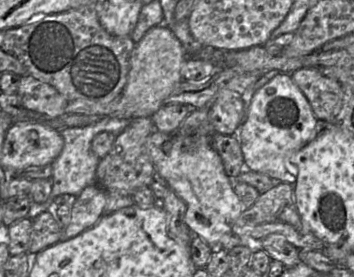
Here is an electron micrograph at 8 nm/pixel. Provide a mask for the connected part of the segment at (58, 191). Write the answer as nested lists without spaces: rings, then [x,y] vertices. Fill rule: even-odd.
[[[103,118],[101,121],[85,127],[61,129],[59,132],[64,140],[64,146],[59,156],[52,163],[52,174],[50,177],[52,189],[50,197],[43,203],[31,202],[27,217],[32,220],[40,213],[47,211],[56,197],[64,194],[77,197],[87,186],[97,185],[96,170],[100,160],[93,154],[91,142],[101,132],[109,132],[114,136],[119,135],[127,127],[129,121],[118,118]]]

